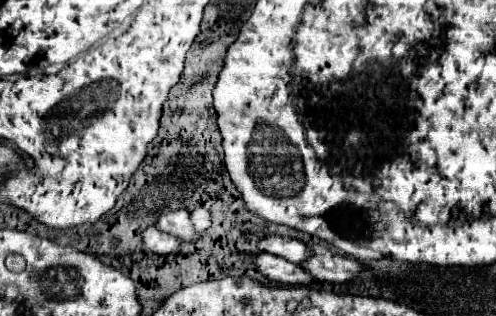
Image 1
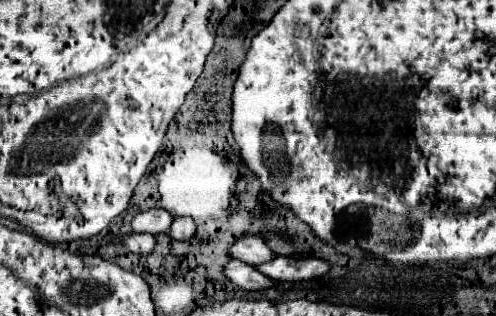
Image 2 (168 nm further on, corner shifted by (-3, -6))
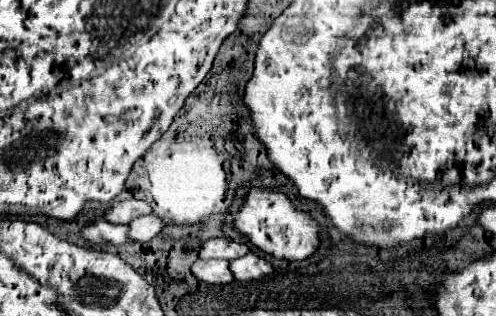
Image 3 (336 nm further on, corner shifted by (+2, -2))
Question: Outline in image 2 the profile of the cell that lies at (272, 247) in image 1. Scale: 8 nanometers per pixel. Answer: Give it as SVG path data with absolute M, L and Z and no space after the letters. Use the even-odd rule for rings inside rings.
M245 236L233 244L229 250L233 258L239 258L243 262L249 262L253 266L261 262L269 262L271 258L277 258L277 254L269 248L269 244L261 236Z

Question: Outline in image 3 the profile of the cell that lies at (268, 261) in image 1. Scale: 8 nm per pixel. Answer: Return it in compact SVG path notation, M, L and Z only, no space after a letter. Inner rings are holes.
M196 260L190 268L192 276L206 284L228 284L232 282L232 272L228 272L226 260Z

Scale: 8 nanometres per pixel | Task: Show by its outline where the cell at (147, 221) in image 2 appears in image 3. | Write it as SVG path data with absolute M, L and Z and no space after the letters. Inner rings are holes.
M124 200L114 204L112 208L108 208L104 212L104 220L112 222L112 224L128 224L130 220L138 218L138 216L146 216L150 214L150 206L142 200Z

